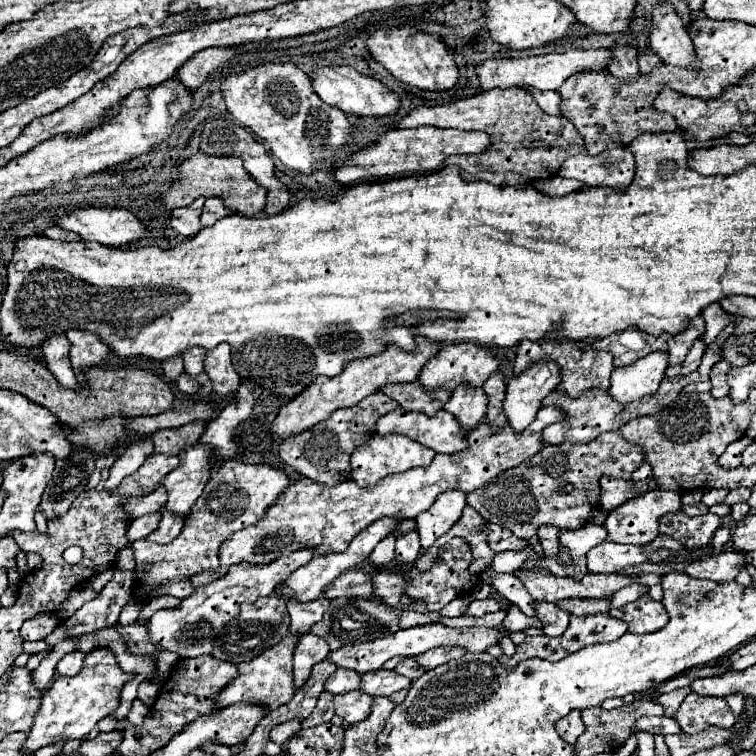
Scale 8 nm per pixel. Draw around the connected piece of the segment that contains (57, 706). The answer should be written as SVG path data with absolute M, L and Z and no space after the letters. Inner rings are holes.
M95 648L85 654L83 668L73 678L55 678L53 684L43 692L41 706L35 716L35 724L29 732L29 738L23 746L23 752L35 752L43 746L55 744L63 738L85 738L101 718L109 716L121 702L119 694L123 686L133 678L135 674L123 672L117 664L115 654L109 648Z

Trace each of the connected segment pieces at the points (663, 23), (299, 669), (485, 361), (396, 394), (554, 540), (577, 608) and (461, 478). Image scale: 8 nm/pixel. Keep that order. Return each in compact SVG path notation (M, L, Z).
M655 4L651 22L651 48L665 64L695 68L695 52L681 16L671 4Z
M305 634L301 636L297 648L295 648L295 686L303 686L305 680L311 674L311 668L315 662L321 662L329 654L329 644L315 634Z
M445 344L423 368L419 380L423 382L423 386L427 390L433 388L447 388L449 392L453 392L459 384L467 382L471 386L483 386L483 382L491 376L491 372L495 372L499 368L497 358L491 354L489 348L479 348L479 344Z
M419 380L409 384L383 384L379 392L397 400L405 410L423 412L427 416L439 412L449 400L449 392L423 392L423 388L419 388Z
M543 526L543 528L539 528L539 540L541 540L541 546L543 546L543 552L545 552L545 556L553 556L553 554L557 554L559 552L559 546L561 546L561 542L559 542L559 528L553 528L553 526Z
M565 598L555 602L561 610L569 614L597 614L597 612L609 612L611 610L611 598L595 600L595 598Z
M543 406L537 412L533 424L527 426L527 430L523 432L511 432L509 424L499 428L499 432L491 432L489 424L483 422L469 432L469 446L463 452L437 454L429 466L391 474L371 488L359 488L353 480L327 488L323 484L315 484L315 480L301 478L293 482L283 492L283 496L275 500L275 504L271 504L271 508L267 510L267 518L259 520L259 524L253 524L251 528L233 532L233 536L223 542L223 548L219 548L219 568L215 572L197 572L195 576L191 576L191 584L195 584L195 588L205 586L211 580L227 574L229 566L233 564L269 564L271 560L277 560L279 556L285 556L299 548L315 548L317 554L343 552L363 528L383 516L401 514L405 518L417 518L417 514L433 506L441 492L473 492L499 472L515 468L517 464L529 460L543 448L543 428L565 418L567 414L563 414L557 406Z

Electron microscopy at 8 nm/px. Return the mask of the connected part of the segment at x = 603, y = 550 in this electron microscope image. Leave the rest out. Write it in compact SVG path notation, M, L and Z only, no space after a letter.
M657 536L655 542L651 542L649 546L643 546L643 548L601 542L593 550L589 550L587 568L593 574L615 574L627 566L637 566L643 562L649 562L649 554L659 548L669 548L675 554L681 552L681 544L677 540L667 538L667 536Z

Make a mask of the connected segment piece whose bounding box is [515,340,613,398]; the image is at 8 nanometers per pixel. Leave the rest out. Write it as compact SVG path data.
M523 340L517 348L517 360L515 360L515 374L521 374L531 360L539 360L539 358L555 358L561 366L561 376L563 382L559 384L559 392L567 392L569 396L579 396L581 392L593 390L593 388L601 388L607 390L611 384L611 370L613 370L613 356L609 352L595 352L591 348L591 344L587 342L563 342L563 344L555 344L555 340L539 340L539 344L531 342L531 340Z

